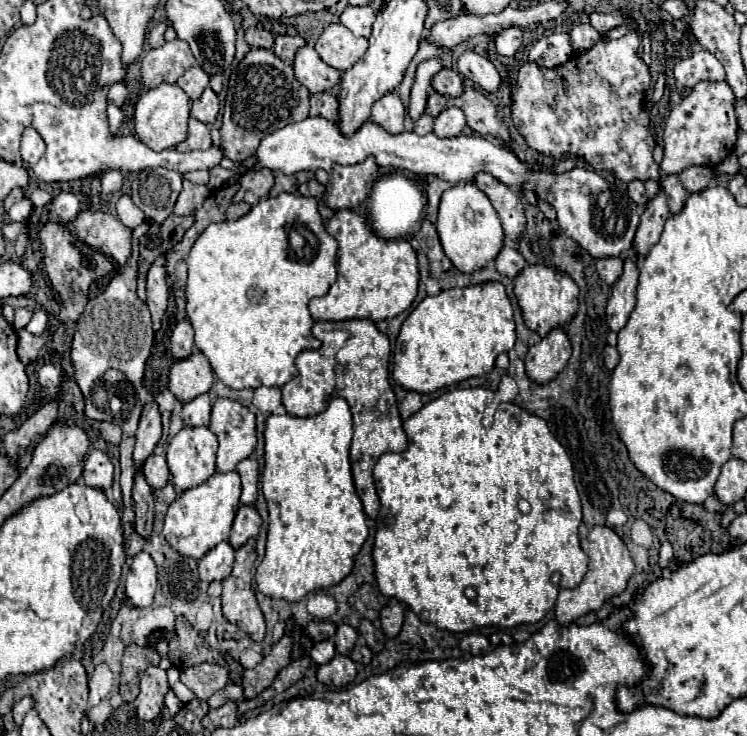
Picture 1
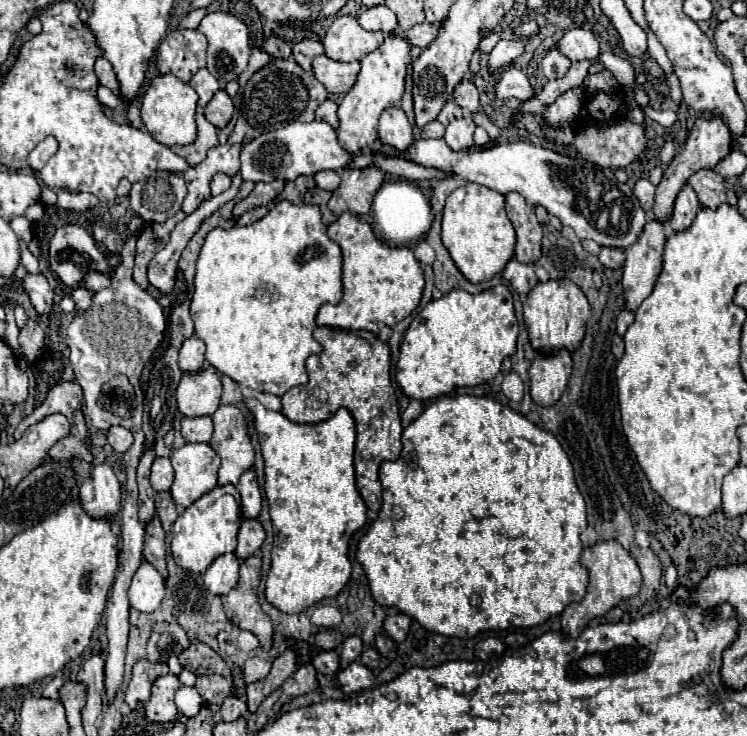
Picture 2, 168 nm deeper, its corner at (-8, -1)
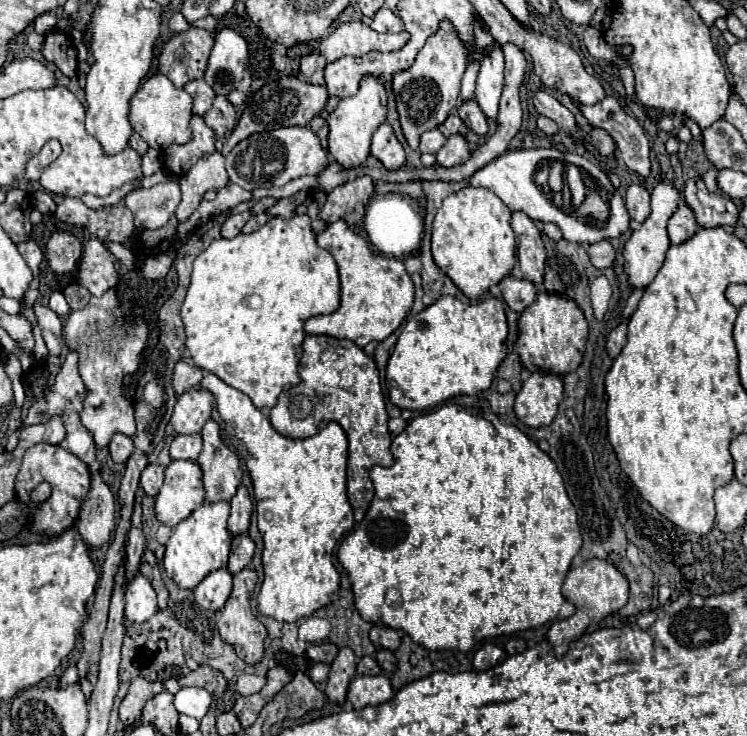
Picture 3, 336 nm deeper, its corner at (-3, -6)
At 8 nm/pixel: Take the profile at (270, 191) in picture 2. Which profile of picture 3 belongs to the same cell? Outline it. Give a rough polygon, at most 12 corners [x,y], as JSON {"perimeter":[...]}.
{"perimeter":[[250,210],[232,214],[222,224],[222,236],[238,236],[252,216]]}

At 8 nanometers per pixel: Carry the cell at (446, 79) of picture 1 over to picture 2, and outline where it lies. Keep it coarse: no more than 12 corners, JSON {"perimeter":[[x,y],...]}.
{"perimeter":[[471,81],[455,87],[455,103],[479,111],[479,91]]}

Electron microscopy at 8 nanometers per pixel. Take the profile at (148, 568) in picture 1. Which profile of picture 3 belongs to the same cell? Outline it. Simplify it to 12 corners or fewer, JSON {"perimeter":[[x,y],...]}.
{"perimeter":[[138,572],[126,586],[124,614],[146,622],[158,612],[150,580]]}

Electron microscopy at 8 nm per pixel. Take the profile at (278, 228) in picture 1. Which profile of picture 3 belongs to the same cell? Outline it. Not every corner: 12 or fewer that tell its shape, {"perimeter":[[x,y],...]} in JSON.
{"perimeter":[[308,214],[214,240],[182,304],[194,364],[272,408],[340,304]]}

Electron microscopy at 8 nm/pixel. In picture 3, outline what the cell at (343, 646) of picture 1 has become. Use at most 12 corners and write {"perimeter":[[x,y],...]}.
{"perimeter":[[340,648],[330,666],[326,696],[344,704],[356,676],[352,648]]}

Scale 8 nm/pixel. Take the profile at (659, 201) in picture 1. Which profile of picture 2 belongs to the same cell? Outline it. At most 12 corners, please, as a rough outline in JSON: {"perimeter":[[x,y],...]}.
{"perimeter":[[719,117],[697,119],[657,185],[653,217],[669,221],[673,201],[699,169],[731,151]]}

